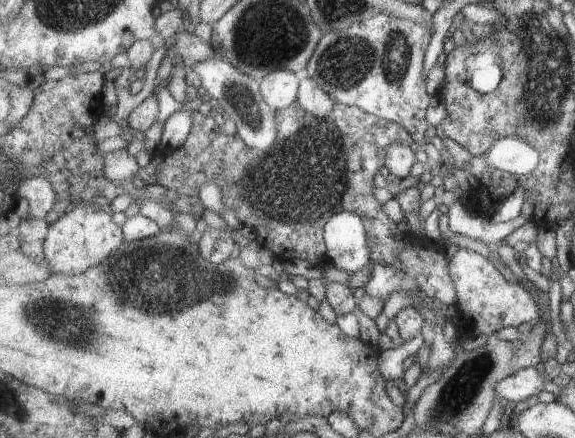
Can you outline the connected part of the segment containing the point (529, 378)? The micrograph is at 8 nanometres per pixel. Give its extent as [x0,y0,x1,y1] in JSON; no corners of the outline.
[496,367,547,403]

